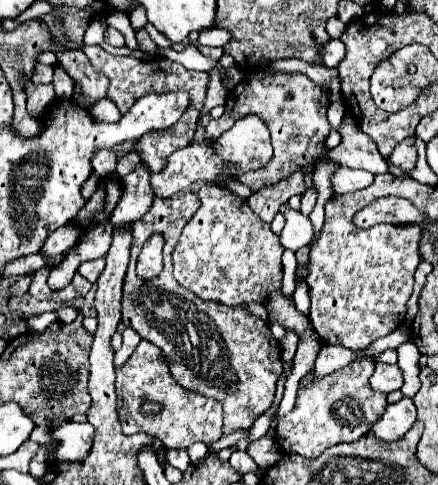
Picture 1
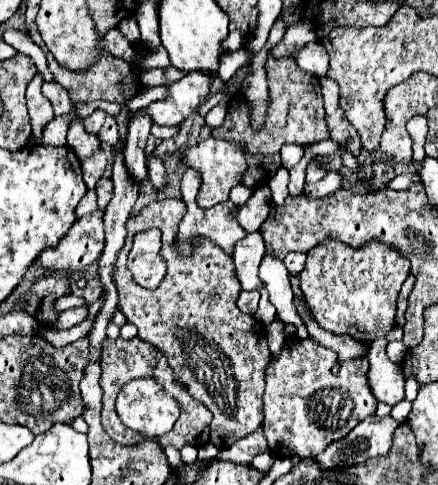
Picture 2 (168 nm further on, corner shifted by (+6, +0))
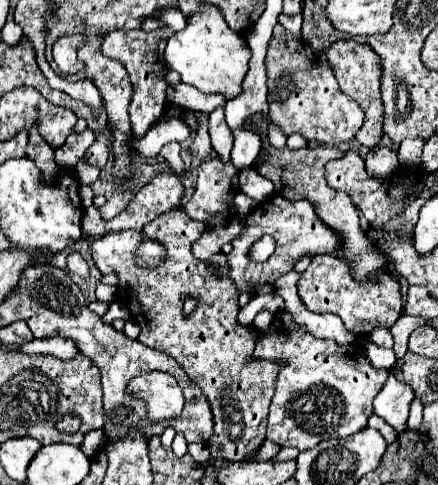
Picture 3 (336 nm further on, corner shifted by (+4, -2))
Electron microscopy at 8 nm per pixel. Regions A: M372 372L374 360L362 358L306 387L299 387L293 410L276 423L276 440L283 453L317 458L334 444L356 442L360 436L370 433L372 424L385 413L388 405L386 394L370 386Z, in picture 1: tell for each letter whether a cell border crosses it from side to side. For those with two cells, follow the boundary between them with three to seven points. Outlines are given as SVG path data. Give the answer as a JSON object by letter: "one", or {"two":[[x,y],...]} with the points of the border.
{"A":"one"}

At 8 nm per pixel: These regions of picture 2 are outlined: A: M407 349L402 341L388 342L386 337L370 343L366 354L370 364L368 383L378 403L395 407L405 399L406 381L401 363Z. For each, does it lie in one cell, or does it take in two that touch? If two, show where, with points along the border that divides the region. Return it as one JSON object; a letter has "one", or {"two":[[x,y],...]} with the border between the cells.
{"A":{"two":[[388,342],[385,347],[386,355],[393,362],[400,365]]}}

